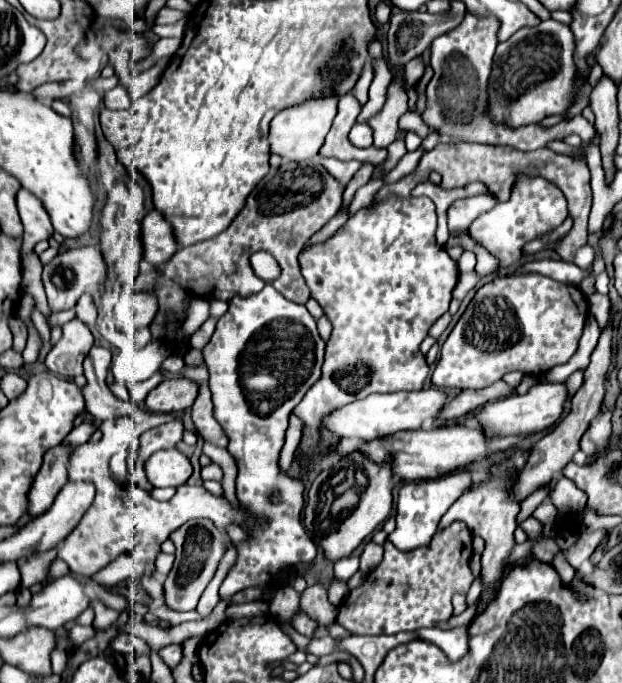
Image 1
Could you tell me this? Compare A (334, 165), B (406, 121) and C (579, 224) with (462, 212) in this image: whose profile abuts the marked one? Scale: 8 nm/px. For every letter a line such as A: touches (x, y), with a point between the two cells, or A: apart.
A: apart
B: apart
C: touches (494, 193)

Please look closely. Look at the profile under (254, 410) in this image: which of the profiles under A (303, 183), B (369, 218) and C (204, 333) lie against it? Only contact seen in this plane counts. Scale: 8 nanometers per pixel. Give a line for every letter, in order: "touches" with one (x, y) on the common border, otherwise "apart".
A: touches (286, 297)
B: touches (315, 383)
C: touches (211, 335)

